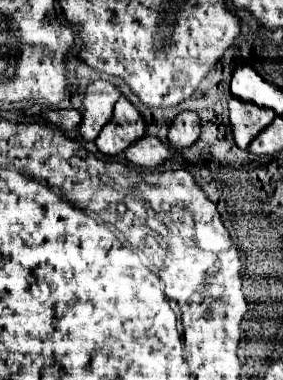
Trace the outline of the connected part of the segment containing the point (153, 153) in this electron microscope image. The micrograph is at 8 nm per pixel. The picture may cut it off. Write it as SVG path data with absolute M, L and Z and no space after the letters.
M144 135L138 141L134 141L126 151L124 151L126 159L142 169L158 169L168 157L168 145L164 145L158 137L152 135Z

